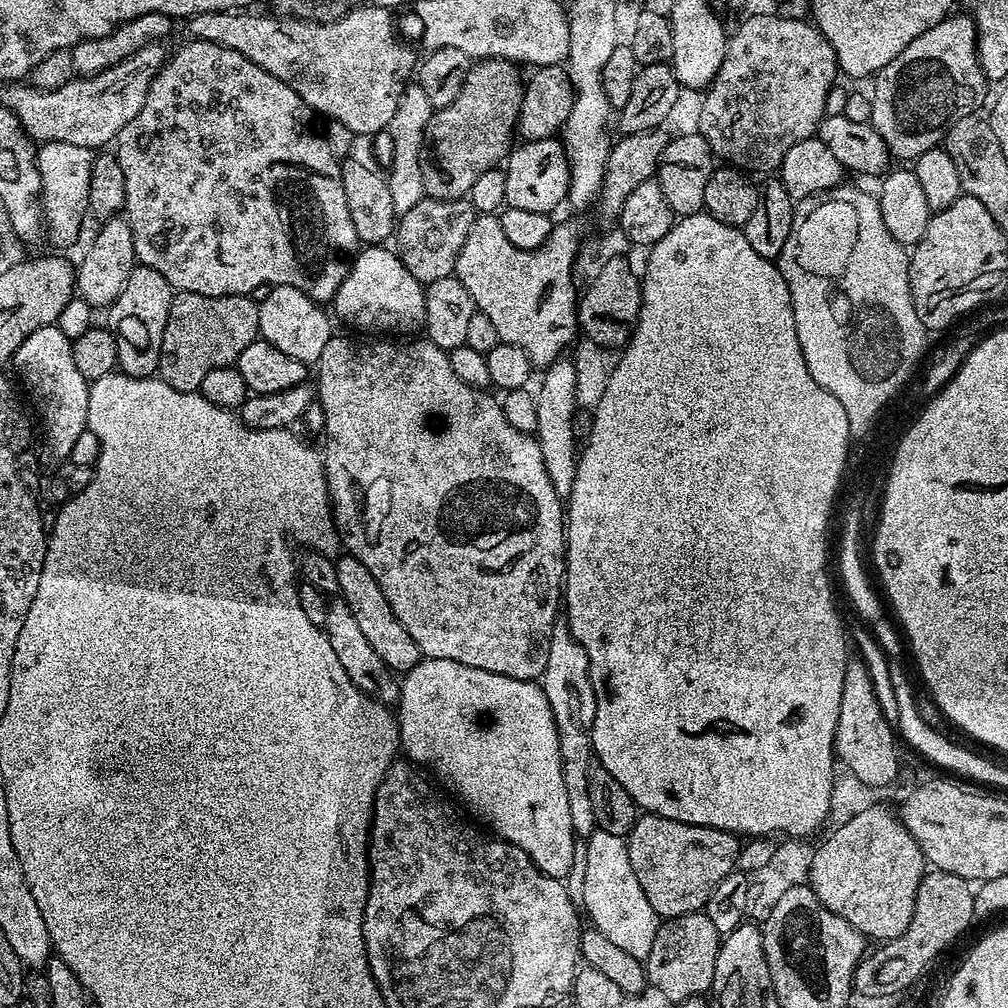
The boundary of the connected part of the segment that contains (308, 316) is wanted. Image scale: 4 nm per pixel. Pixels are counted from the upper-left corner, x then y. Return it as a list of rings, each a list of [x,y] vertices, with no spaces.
[[[277,284],[269,287],[264,294],[258,310],[259,339],[270,342],[270,346],[278,346],[278,350],[282,350],[282,354],[290,354],[290,358],[298,358],[309,366],[315,365],[322,350],[326,350],[326,342],[330,342],[334,335],[325,309],[294,286]]]

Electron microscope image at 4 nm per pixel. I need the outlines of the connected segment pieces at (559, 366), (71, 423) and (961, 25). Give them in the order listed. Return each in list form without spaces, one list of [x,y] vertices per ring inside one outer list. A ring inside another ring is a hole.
[[[568,358],[555,360],[549,368],[543,369],[544,381],[540,392],[535,395],[538,424],[534,433],[540,441],[542,458],[546,462],[546,474],[561,498],[566,498],[574,486],[574,474],[578,459],[578,442],[574,438],[574,414],[577,410],[575,400],[575,366]]]
[[[56,325],[39,327],[23,340],[12,359],[13,369],[16,368],[30,390],[44,430],[44,442],[37,453],[41,467],[62,466],[71,457],[78,435],[87,431],[90,384],[74,362],[72,343]]]
[[[949,14],[932,28],[927,28],[902,54],[898,54],[875,77],[876,89],[871,89],[872,101],[871,125],[886,142],[891,155],[900,162],[912,162],[916,157],[926,154],[926,150],[937,147],[948,135],[950,126],[958,118],[977,111],[980,99],[984,96],[986,77],[980,65],[980,56],[976,52],[976,23],[967,14]]]

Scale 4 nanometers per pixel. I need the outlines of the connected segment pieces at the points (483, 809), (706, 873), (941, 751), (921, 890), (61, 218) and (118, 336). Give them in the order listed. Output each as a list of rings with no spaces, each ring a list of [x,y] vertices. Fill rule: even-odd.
[[[421,658],[409,672],[403,673],[400,680],[398,719],[400,722],[400,747],[403,755],[408,755],[409,757],[405,757],[413,765],[421,766],[420,764],[425,764],[429,768],[427,771],[441,785],[444,783],[449,788],[447,791],[465,809],[468,807],[477,816],[475,819],[485,829],[491,830],[500,839],[518,846],[518,850],[526,850],[526,854],[532,859],[534,866],[539,872],[555,880],[564,880],[572,876],[574,846],[578,842],[578,837],[574,826],[570,822],[570,798],[566,798],[566,786],[562,782],[562,762],[558,754],[558,730],[554,722],[554,714],[550,710],[550,702],[539,683],[530,680],[519,680],[518,678],[506,678],[502,674],[490,674],[490,670],[474,670],[470,666],[462,666],[462,662],[450,662],[450,658],[434,658],[433,660]]]
[[[644,814],[637,819],[632,831],[626,837],[631,867],[634,870],[646,899],[653,906],[660,918],[681,916],[691,912],[701,911],[707,905],[710,894],[714,894],[714,886],[722,882],[722,878],[736,871],[736,860],[740,856],[742,847],[741,837],[733,832],[683,824],[670,818],[662,818],[651,814]]]
[[[884,636],[884,644],[888,644],[888,649],[883,655],[888,660],[888,684],[892,687],[892,696],[896,699],[896,720],[899,735],[916,752],[921,752],[932,764],[937,764],[940,768],[945,768],[945,773],[955,774],[960,778],[967,778],[972,782],[979,782],[982,779],[982,760],[976,759],[971,747],[964,746],[959,748],[952,740],[947,740],[940,732],[935,732],[926,721],[920,717],[920,712],[916,709],[916,700],[912,697],[912,688],[908,685],[908,676],[904,673],[905,653],[896,649],[897,644],[901,643],[901,637],[892,640],[892,636]],[[900,723],[900,728],[899,724]],[[952,772],[957,772],[952,773]],[[960,775],[960,776],[959,776]]]
[[[929,871],[918,886],[918,894],[914,902],[914,914],[910,918],[910,926],[897,940],[889,940],[879,945],[880,952],[869,951],[852,979],[852,987],[864,996],[873,996],[880,1000],[883,996],[896,998],[906,986],[917,983],[923,972],[947,950],[968,927],[976,916],[974,910],[974,888],[961,876],[949,872]]]
[[[44,142],[36,153],[40,171],[40,202],[47,239],[57,244],[57,249],[68,250],[80,236],[80,223],[86,218],[88,191],[90,190],[93,149],[70,146],[70,142]]]
[[[137,266],[126,281],[122,294],[107,309],[106,328],[116,340],[117,365],[125,376],[152,376],[160,366],[160,343],[166,330],[166,318],[170,314],[170,302],[174,289],[158,274]]]

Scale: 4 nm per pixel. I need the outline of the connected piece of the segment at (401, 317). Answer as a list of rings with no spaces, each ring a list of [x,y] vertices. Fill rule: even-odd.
[[[363,247],[349,265],[347,278],[332,301],[337,314],[348,324],[368,334],[396,334],[421,329],[425,320],[423,285],[402,265],[399,255],[389,247]]]

